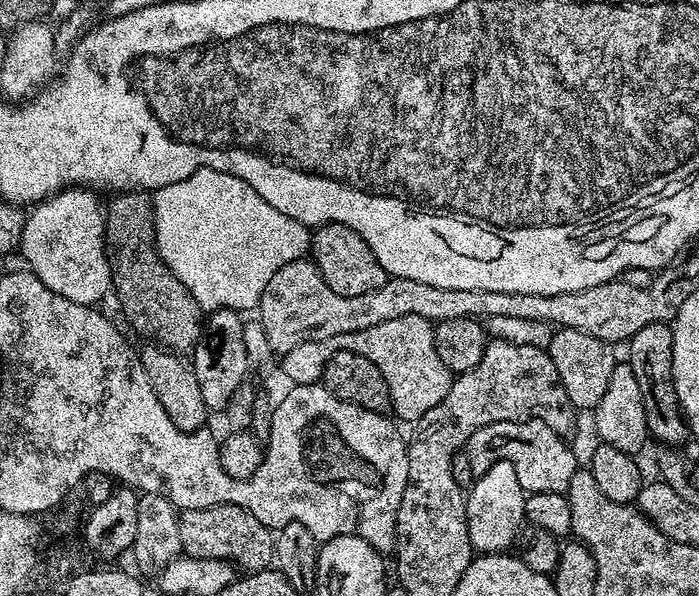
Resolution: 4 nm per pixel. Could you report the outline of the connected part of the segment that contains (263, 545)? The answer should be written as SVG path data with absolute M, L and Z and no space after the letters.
M215 504L202 510L183 509L179 518L181 551L185 556L232 561L247 571L265 571L275 559L273 531L237 504Z

